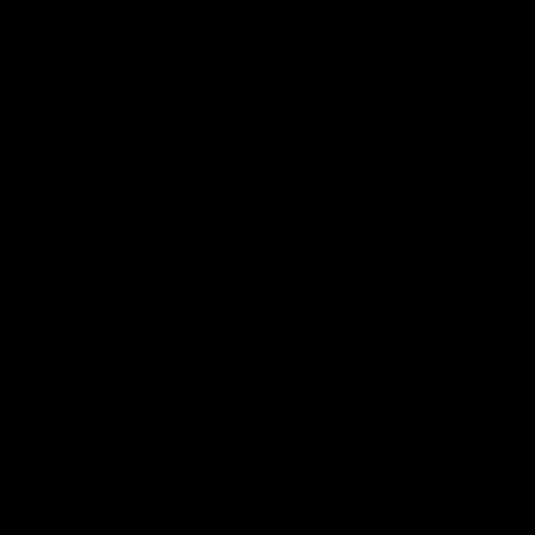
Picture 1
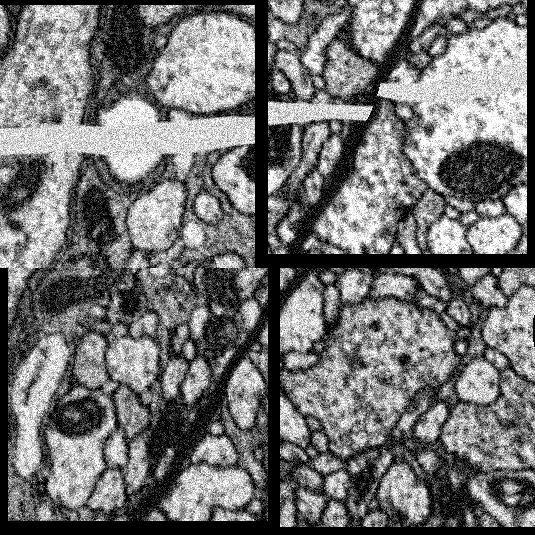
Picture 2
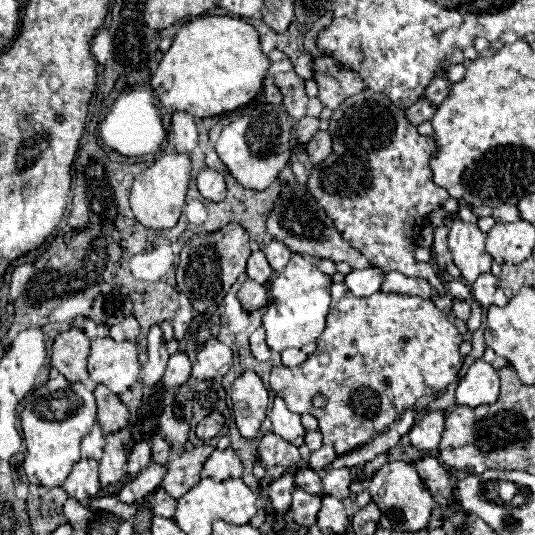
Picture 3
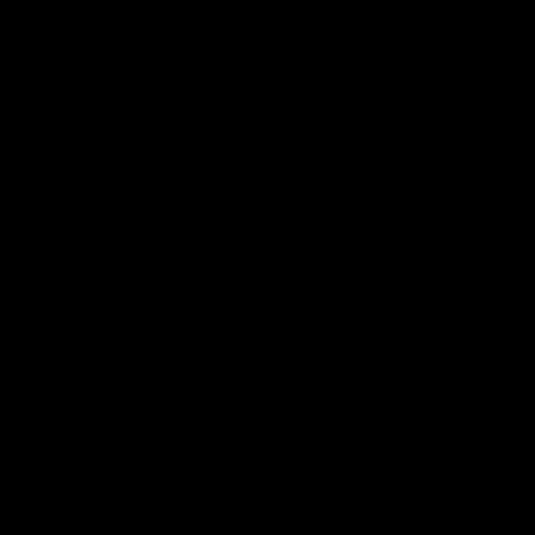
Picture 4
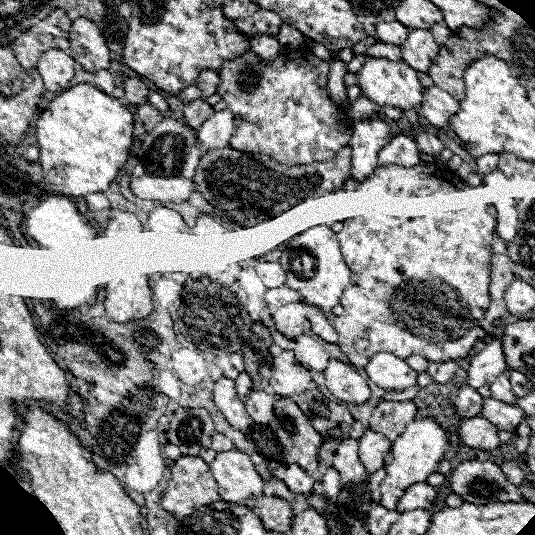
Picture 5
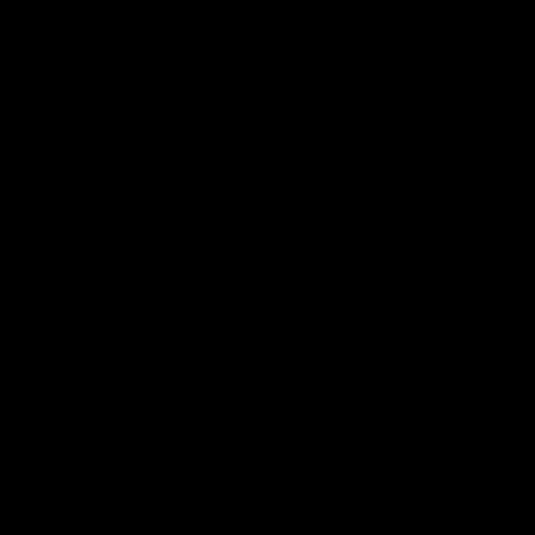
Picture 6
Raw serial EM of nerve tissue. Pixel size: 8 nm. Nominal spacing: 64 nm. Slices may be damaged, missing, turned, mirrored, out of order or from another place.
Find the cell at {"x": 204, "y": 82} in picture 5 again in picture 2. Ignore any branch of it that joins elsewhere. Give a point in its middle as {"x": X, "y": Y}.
{"x": 347, "y": 74}

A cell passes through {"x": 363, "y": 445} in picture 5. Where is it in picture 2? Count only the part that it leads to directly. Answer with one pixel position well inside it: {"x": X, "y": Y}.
{"x": 216, "y": 450}

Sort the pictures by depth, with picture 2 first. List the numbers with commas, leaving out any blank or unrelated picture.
2, 3, 5

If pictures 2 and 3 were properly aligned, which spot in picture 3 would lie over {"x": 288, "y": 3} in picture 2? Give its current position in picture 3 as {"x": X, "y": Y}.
{"x": 280, "y": 14}

